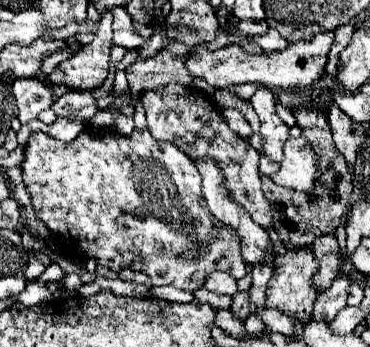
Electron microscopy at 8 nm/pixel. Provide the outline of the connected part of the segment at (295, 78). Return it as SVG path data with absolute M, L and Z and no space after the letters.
M333 32L329 34L317 34L317 38L311 38L309 42L297 42L289 44L281 52L267 52L265 56L247 54L241 46L231 44L221 50L205 50L205 48L193 48L191 54L185 58L185 66L191 72L191 76L203 78L213 88L231 88L235 84L245 82L263 82L267 88L309 88L319 82L321 74L325 72L327 52L333 42Z

